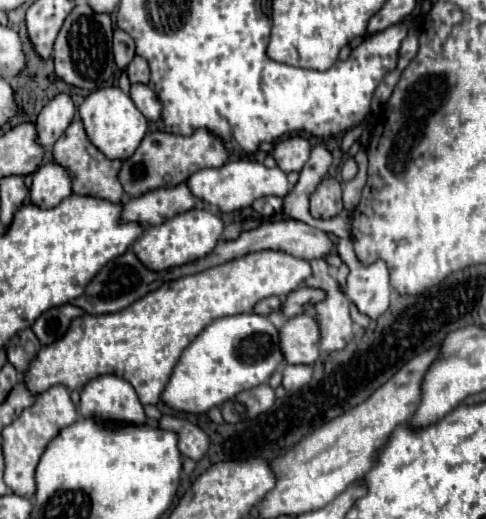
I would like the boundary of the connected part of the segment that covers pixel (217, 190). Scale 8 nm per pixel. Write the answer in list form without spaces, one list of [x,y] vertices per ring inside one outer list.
[[[230,160],[220,168],[204,168],[192,174],[186,184],[192,188],[192,192],[196,192],[196,196],[200,196],[200,200],[204,200],[204,204],[216,206],[220,212],[236,212],[244,206],[250,206],[256,198],[270,194],[284,198],[290,192],[286,174],[280,168],[266,168],[254,160]]]

